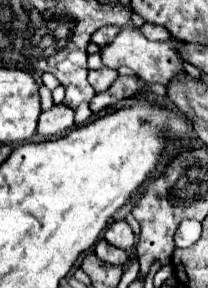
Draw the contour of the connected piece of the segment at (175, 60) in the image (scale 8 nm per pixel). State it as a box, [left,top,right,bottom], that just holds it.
[100,28,186,86]

